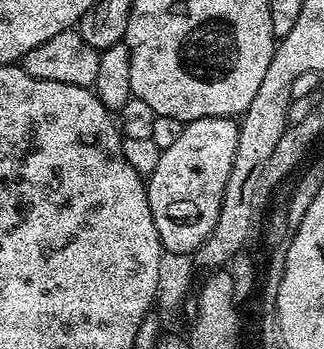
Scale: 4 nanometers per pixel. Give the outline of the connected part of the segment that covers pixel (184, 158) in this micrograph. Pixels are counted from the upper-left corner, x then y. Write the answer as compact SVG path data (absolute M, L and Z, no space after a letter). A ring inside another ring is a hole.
M207 117L206 119L196 119L190 123L186 123L180 130L181 132L170 141L169 147L167 143L167 146L162 150L161 156L159 157L159 165L155 165L153 172L147 176L147 190L149 193L151 213L155 217L155 229L159 233L159 241L161 242L162 248L171 253L190 254L196 251L201 242L212 233L215 229L215 221L219 221L219 209L223 201L223 189L227 185L227 177L231 177L231 169L235 161L235 145L239 145L239 123L233 117L227 119L223 117Z

